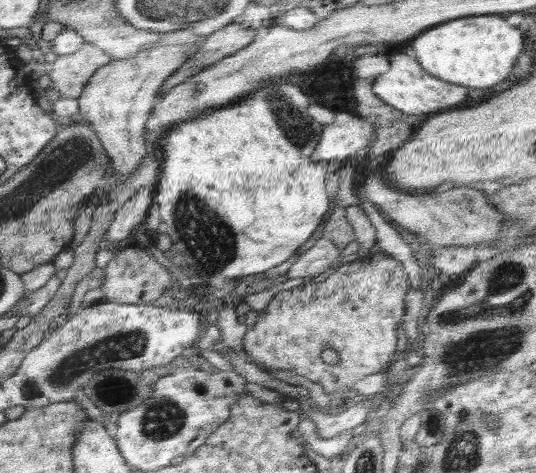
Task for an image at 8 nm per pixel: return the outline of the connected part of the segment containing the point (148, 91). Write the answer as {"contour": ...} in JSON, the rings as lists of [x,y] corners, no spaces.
{"contour":[[[171,30],[158,35],[158,45],[154,49],[144,49],[126,59],[111,60],[87,81],[77,98],[81,123],[86,123],[96,133],[112,159],[116,184],[126,180],[126,176],[132,174],[146,157],[145,123],[157,103],[156,95],[160,87],[190,55],[202,47],[204,40],[206,36],[192,31]]]}

